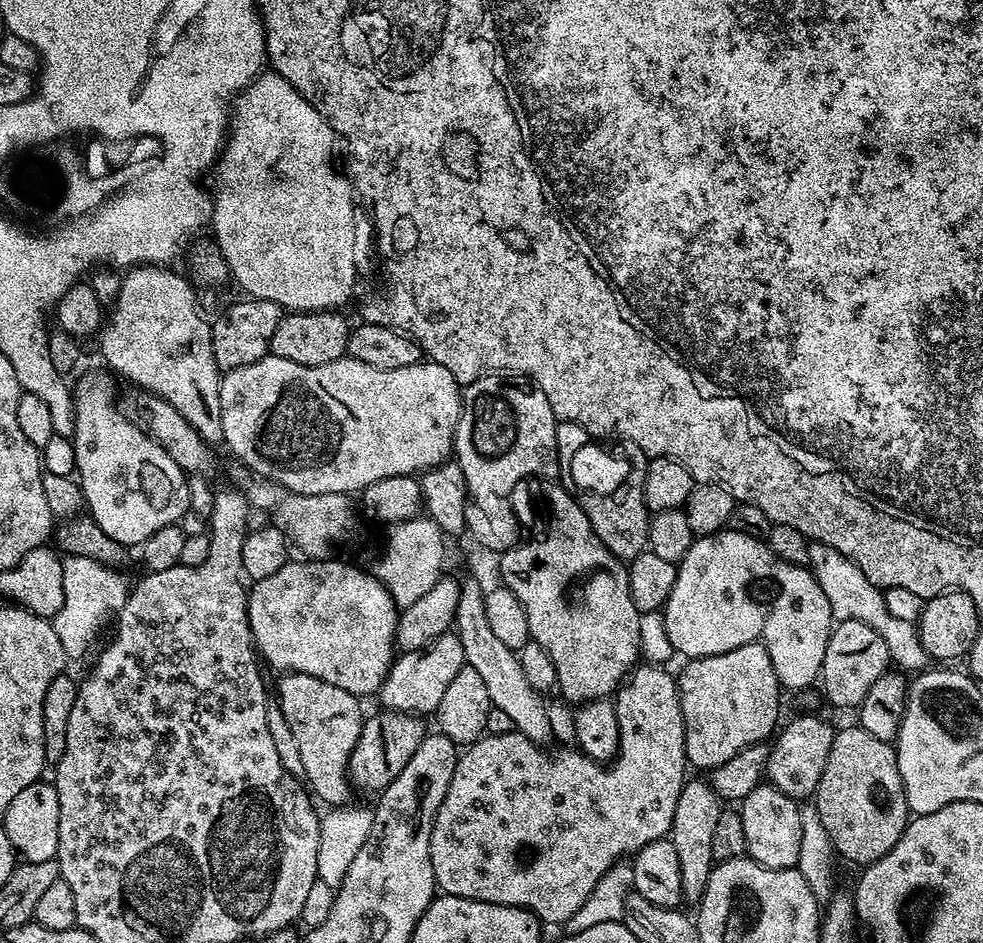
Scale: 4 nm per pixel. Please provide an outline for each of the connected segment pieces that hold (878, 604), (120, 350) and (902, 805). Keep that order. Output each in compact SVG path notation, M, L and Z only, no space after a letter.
M815 542L808 545L808 563L812 576L822 586L822 594L826 594L826 602L830 602L833 621L853 620L870 626L886 642L888 659L897 669L908 674L923 672L929 667L930 658L920 641L920 629L916 624L902 622L902 618L894 618L886 610L884 592L876 587L866 574L846 554L838 554L832 546Z
M145 262L139 266L132 266L123 273L116 303L107 313L98 333L100 352L107 367L121 381L129 380L129 385L145 388L156 396L161 396L198 434L209 442L223 441L222 406L220 405L220 382L222 370L217 366L212 345L212 325L200 313L200 304L196 301L196 292L188 285L187 275L179 276L171 272L168 266L157 266L152 262Z
M841 727L830 746L826 770L822 770L822 778L818 778L814 806L818 810L818 818L822 818L822 826L826 826L826 834L830 834L830 842L843 859L845 856L852 864L867 866L890 854L898 838L902 838L910 819L906 790L902 786L902 774L898 772L895 747L881 738L874 738L862 727Z

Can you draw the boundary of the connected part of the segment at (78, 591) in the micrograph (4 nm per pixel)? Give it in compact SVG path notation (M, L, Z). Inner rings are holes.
M75 559L66 568L69 580L65 589L62 610L51 617L52 629L62 643L65 659L80 659L90 648L104 616L119 611L130 588L122 572L93 560ZM84 566L84 568L83 568Z

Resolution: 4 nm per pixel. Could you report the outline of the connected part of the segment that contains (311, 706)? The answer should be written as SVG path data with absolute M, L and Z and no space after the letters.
M289 672L279 677L280 685L274 692L275 703L280 705L286 722L290 722L290 730L294 734L294 742L298 742L298 754L302 754L304 767L303 779L310 789L311 795L317 801L325 800L328 806L344 806L354 793L353 785L348 778L348 763L350 754L362 734L362 726L366 719L366 712L360 709L361 697L341 690L339 686L330 686L330 682L322 682L322 678L314 678L310 674Z

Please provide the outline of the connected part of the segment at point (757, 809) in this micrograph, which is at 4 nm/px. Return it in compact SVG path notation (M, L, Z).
M762 782L744 797L738 808L742 830L746 833L746 853L767 868L794 868L798 862L798 846L802 842L802 818L797 801L782 790Z

